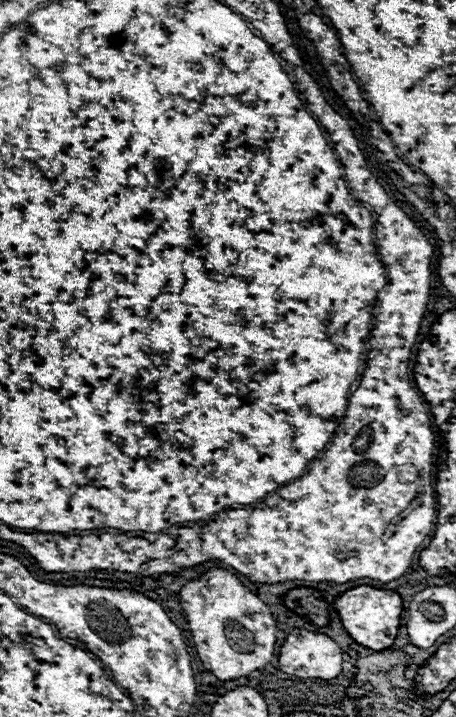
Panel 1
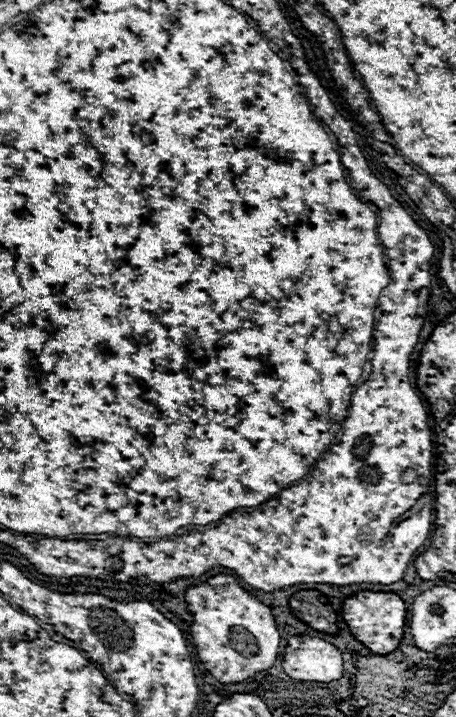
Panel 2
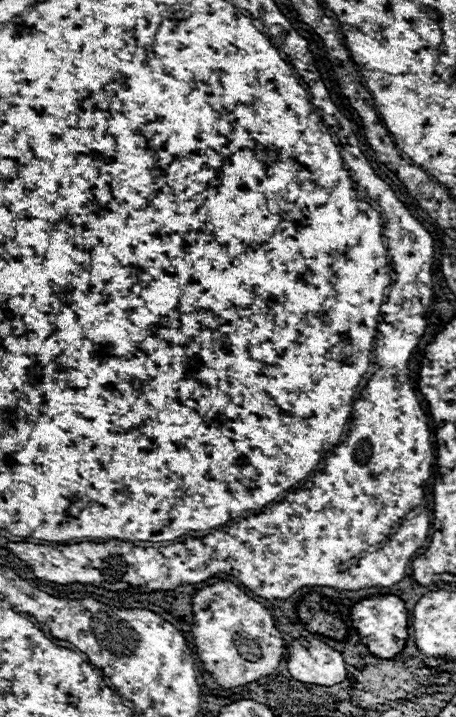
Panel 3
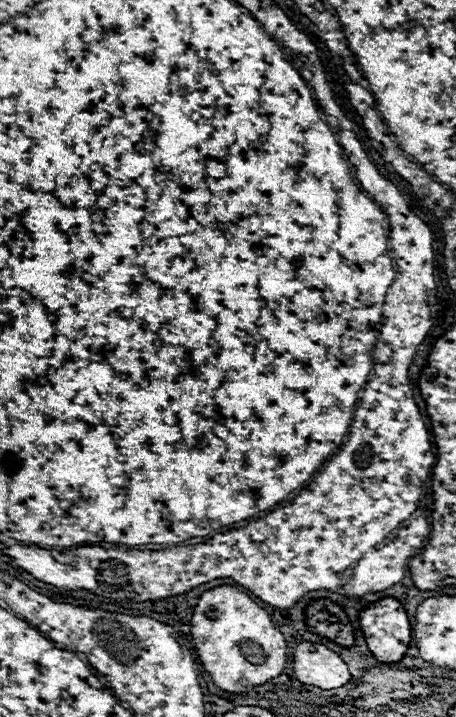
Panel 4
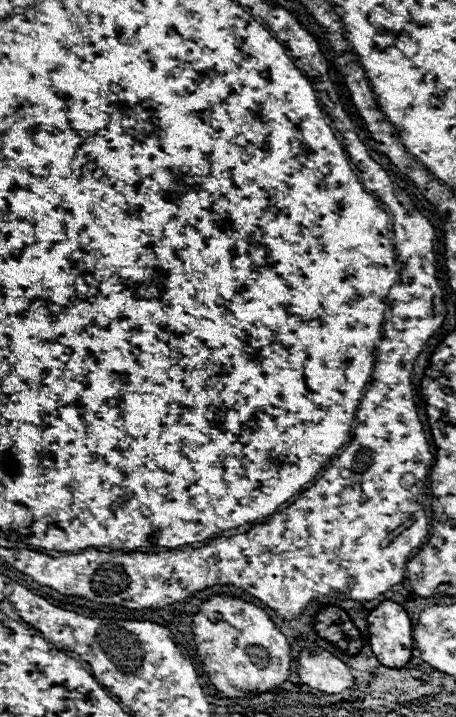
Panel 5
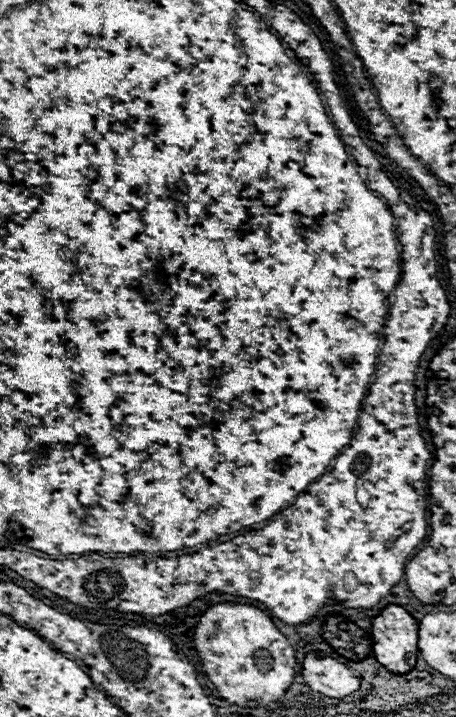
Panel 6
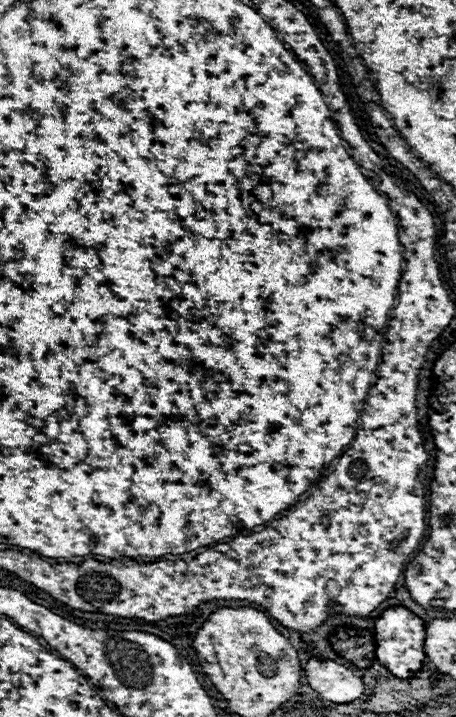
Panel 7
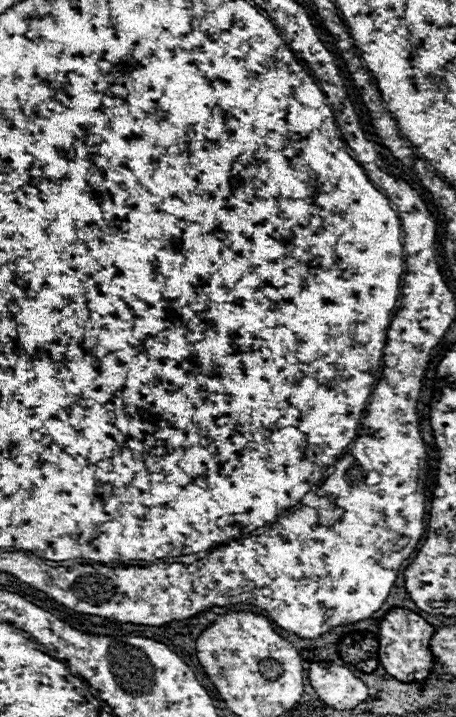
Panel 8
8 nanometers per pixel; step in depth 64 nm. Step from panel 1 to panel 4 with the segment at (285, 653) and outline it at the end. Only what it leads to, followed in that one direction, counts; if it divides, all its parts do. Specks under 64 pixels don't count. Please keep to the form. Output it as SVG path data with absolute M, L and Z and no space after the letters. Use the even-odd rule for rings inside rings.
M300 642L294 648L292 670L300 682L324 690L340 688L352 678L344 660L318 642Z

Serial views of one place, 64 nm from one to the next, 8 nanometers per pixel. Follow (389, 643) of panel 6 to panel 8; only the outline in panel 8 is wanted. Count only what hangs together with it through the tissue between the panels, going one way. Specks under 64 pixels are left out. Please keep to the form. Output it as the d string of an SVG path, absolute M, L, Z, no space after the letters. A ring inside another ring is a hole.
M392 608L386 616L378 622L378 660L386 668L390 676L400 682L414 682L426 680L428 672L432 670L432 652L430 652L430 638L434 628L418 614L406 608Z

